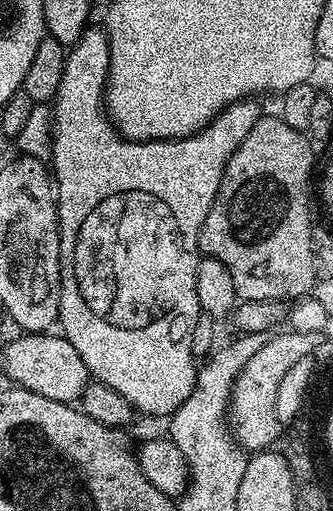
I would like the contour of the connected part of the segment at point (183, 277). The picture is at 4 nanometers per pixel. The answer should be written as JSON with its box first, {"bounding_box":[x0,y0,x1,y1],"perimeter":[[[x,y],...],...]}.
{"bounding_box":[51,28,263,420],"perimeter":[[[87,28],[81,38],[68,47],[63,68],[63,80],[59,80],[57,97],[51,103],[51,177],[55,183],[57,202],[58,228],[61,233],[61,292],[58,296],[58,314],[60,333],[75,347],[75,352],[89,369],[96,381],[107,384],[107,388],[115,388],[123,400],[133,405],[134,411],[154,414],[162,420],[168,419],[191,396],[195,390],[195,380],[199,369],[193,363],[193,333],[197,330],[197,318],[202,317],[199,308],[199,295],[195,292],[195,272],[199,261],[197,241],[203,220],[219,192],[221,177],[225,166],[231,160],[235,148],[243,144],[247,132],[255,128],[255,124],[263,116],[263,110],[256,106],[256,101],[246,100],[228,106],[222,114],[216,114],[198,134],[186,138],[172,138],[158,142],[131,142],[122,138],[113,129],[113,123],[105,109],[105,81],[109,75],[109,41],[104,29]]]}

